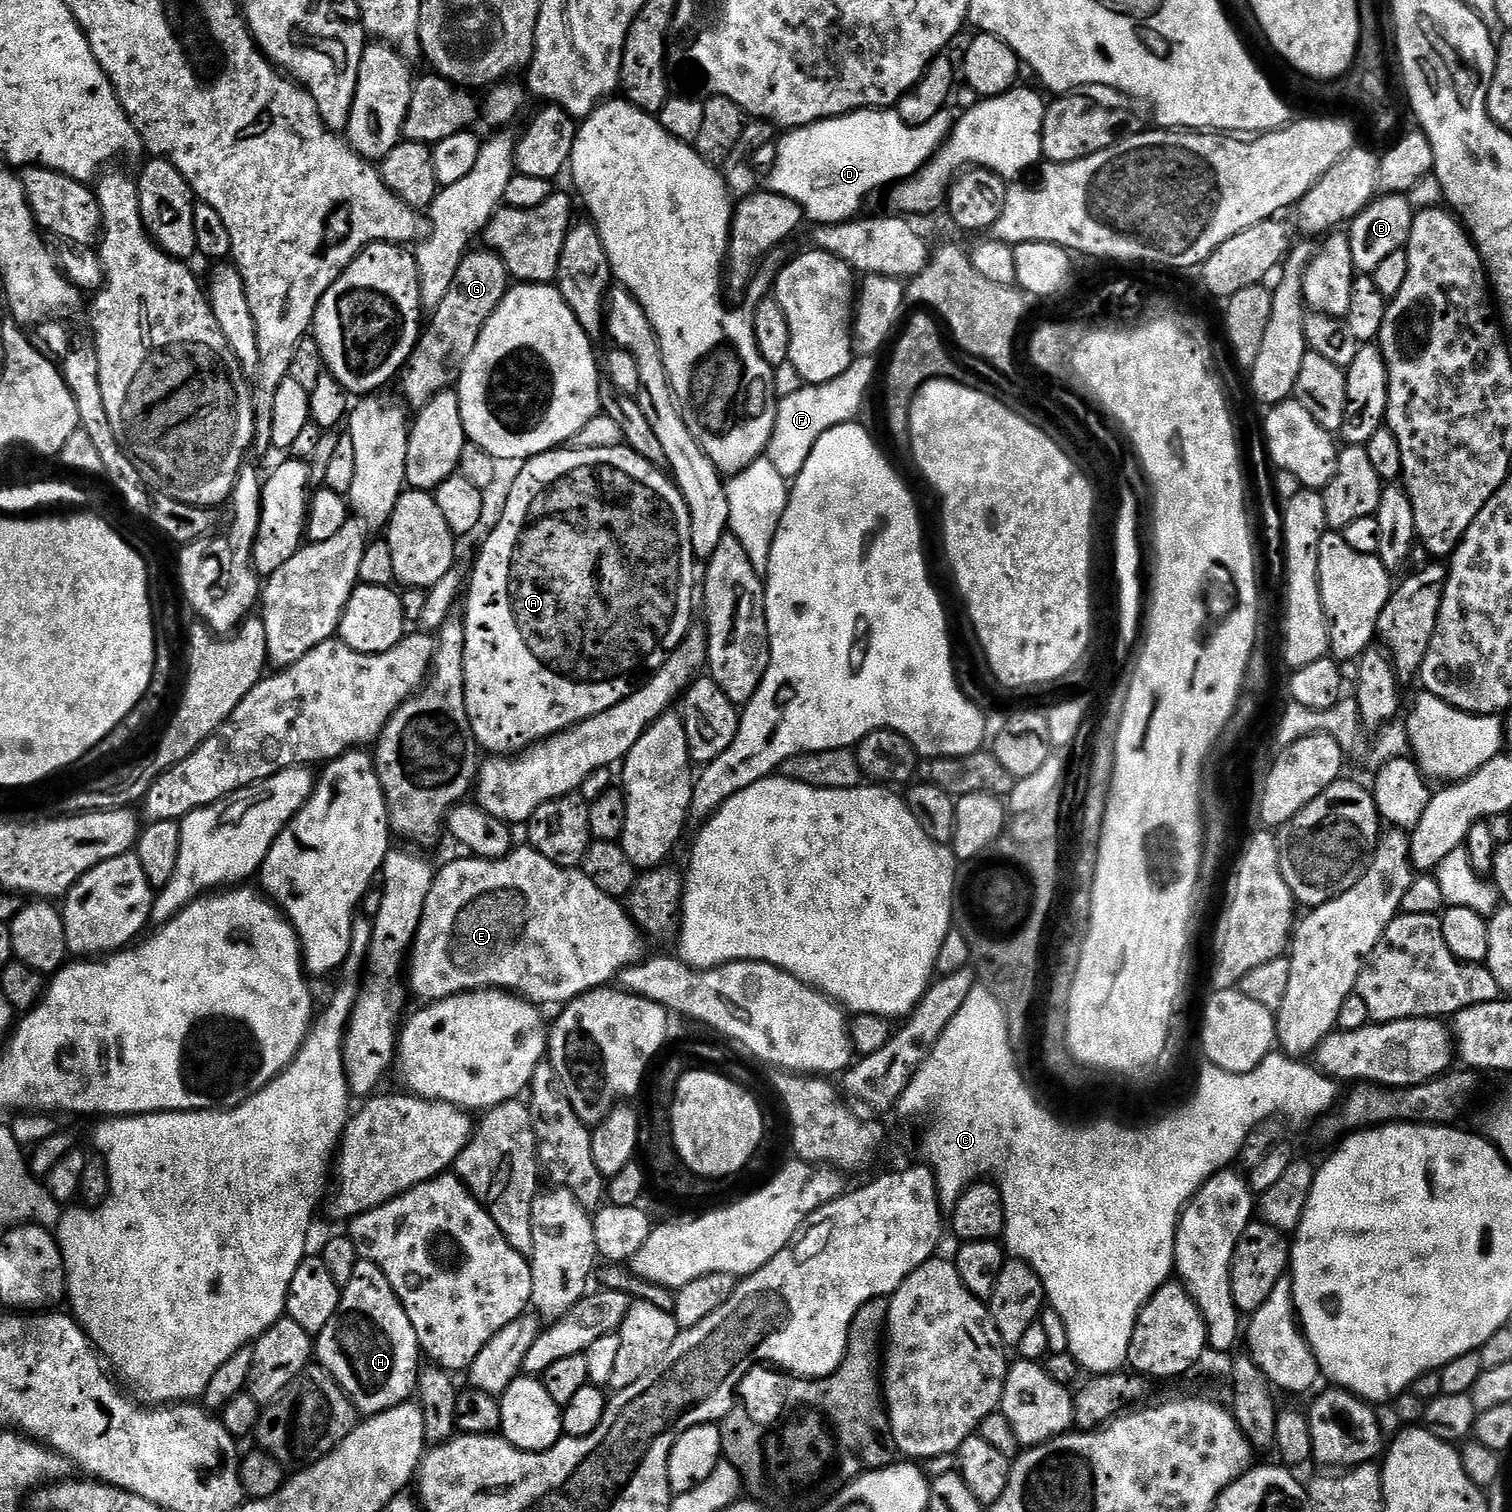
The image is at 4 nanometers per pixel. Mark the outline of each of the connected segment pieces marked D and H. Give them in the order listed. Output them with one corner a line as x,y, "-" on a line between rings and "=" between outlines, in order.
865,110
793,128
785,131
780,141
779,139
775,141
776,161
768,172
767,191
792,199
801,207
803,215
808,220
813,220
811,222
813,225
843,224
845,220
861,215
860,207
863,206
864,199
875,188
888,183
891,185
901,178
911,176
925,161
935,156
936,149
944,143
948,133
952,131
953,123
953,113
948,110
934,114
930,122
917,128
902,122
902,118
896,115
895,111
=
361,1258
358,1266
354,1266
354,1278
350,1278
348,1285
342,1289
334,1318
330,1318
330,1322
326,1322
324,1329
315,1337
314,1356
351,1398
357,1413
365,1417
376,1416
413,1399
422,1371
418,1334
414,1334
414,1326
410,1326
410,1318
400,1305
400,1299
394,1294
386,1274
382,1274
374,1262

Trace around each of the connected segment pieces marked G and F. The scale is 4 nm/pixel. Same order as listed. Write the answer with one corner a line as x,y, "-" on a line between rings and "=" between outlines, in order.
491,250
476,251
469,251
462,258
458,274
454,274
454,282
450,282
450,290
446,290
442,302
438,302
438,306
431,309
429,316
432,317
429,320
427,317
420,339
416,341
416,349
410,354
403,369
403,403
409,409
424,408
438,393
449,391
459,381
466,366
466,358
470,358
478,342
478,334
482,334
490,314
498,310
502,298
508,293
508,267
499,254
=
857,355
849,368
842,374
838,374
838,378
830,378
830,382
822,382
821,384
804,384
800,386
797,392
792,392
789,396
781,395
779,397
776,406
774,434
770,434
766,458
778,470
778,474
782,474
784,480
789,482
795,480
802,470
802,466
806,466
806,458
810,458
810,450
814,450
814,442
818,442
818,438
822,438
822,434
826,434
826,430
834,430
834,426
851,424
859,417
856,415
863,410
864,399
867,398
872,383
875,380
877,383
878,380
876,362
873,357

